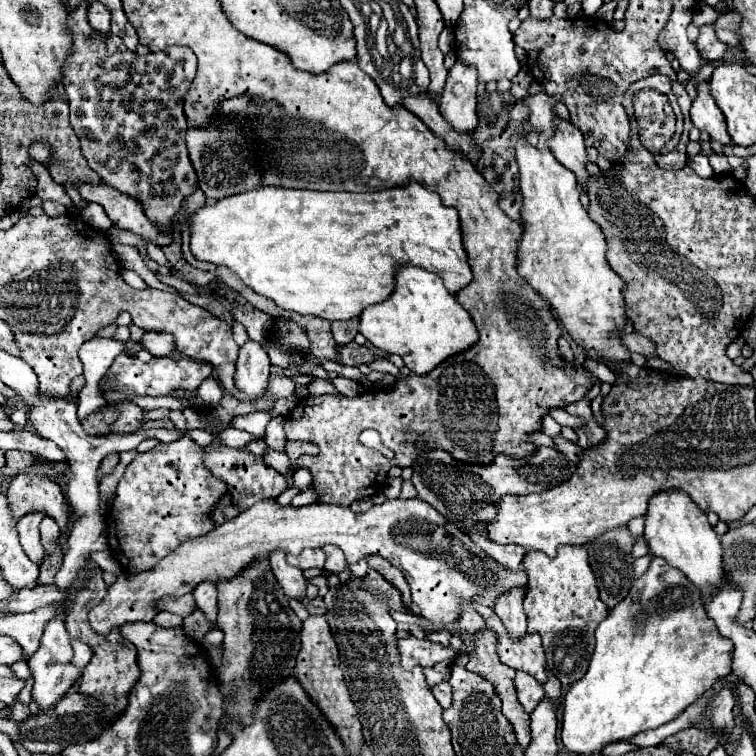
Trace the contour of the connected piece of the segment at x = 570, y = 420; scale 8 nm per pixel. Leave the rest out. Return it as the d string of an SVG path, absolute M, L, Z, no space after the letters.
M551 409L549 410L549 415L560 426L567 426L574 429L584 425L584 421L581 418L568 414L564 409Z

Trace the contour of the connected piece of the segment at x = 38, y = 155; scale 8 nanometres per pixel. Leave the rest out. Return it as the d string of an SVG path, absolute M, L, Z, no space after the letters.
M36 142L32 148L30 148L30 156L36 160L36 162L48 162L48 158L50 158L50 150L48 150L48 146L46 144L40 144L40 142Z

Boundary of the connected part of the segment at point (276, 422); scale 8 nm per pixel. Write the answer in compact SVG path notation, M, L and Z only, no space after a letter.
M272 416L272 420L268 422L266 426L266 444L274 450L284 450L284 444L286 444L286 436L284 436L284 418L282 416Z

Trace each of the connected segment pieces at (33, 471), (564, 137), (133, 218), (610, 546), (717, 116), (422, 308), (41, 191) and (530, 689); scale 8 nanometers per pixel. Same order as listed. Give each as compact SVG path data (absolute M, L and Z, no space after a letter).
M38 460L34 466L28 468L28 472L14 476L14 480L10 482L8 502L12 514L20 518L22 514L34 510L46 510L48 516L52 516L58 522L60 530L66 532L70 520L68 504L60 486L48 474L44 474L42 468L46 468L46 464Z
M556 118L556 134L550 140L550 146L558 162L576 174L580 188L588 190L588 170L586 170L588 156L584 136L580 134L580 130L576 130L576 126L572 126L570 122Z
M78 184L78 190L80 190L82 198L86 198L88 202L98 202L118 228L130 230L130 232L142 236L146 242L154 242L158 246L166 246L172 242L172 236L160 234L160 230L148 222L140 202L136 202L134 198L130 198L106 184L98 184L98 186Z
M616 528L610 530L606 534L602 534L600 538L594 538L592 542L586 544L588 554L590 554L590 566L596 574L598 580L598 590L600 590L600 600L608 606L614 608L622 598L628 596L630 584L632 584L632 562L634 558L630 556L634 538L630 536L628 528Z
M708 82L702 84L702 86L698 84L696 90L698 90L698 96L696 96L696 100L692 102L692 108L690 108L690 116L692 116L694 126L702 132L708 132L712 140L716 140L724 146L734 146L734 142L732 142L732 138L726 130L724 114L720 112L714 98L710 96Z
M402 264L396 270L394 292L384 302L362 310L360 332L376 348L406 356L404 364L416 374L428 374L444 358L470 348L478 340L478 330L470 314L446 290L442 278L412 264Z
M34 164L34 166L30 166L30 168L32 168L32 172L34 172L36 178L38 178L36 196L38 196L40 200L54 200L54 202L60 202L60 204L64 204L64 206L70 206L70 204L72 204L70 198L68 198L68 194L64 192L64 188L50 178L50 174L48 174L48 170L46 170L44 166L36 166L36 164Z
M516 670L514 686L516 686L518 702L522 704L522 708L526 712L532 712L536 708L536 704L544 698L542 684L536 684L536 680L532 678L532 674L524 674L524 670Z

